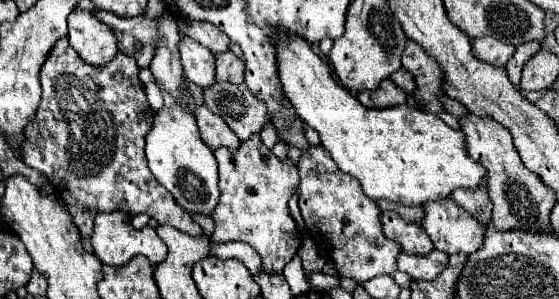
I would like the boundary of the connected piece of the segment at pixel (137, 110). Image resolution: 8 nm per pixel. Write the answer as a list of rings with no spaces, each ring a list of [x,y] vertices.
[[[67,38],[57,40],[45,66],[41,68],[43,98],[37,108],[33,122],[25,126],[25,140],[21,146],[23,162],[43,172],[49,182],[57,188],[57,194],[65,200],[81,236],[91,236],[93,220],[99,212],[123,210],[129,214],[149,214],[159,224],[171,224],[193,238],[201,236],[203,230],[191,220],[191,216],[171,198],[171,194],[153,178],[145,158],[145,136],[151,128],[153,110],[143,92],[143,84],[137,78],[137,62],[127,54],[119,52],[107,66],[89,66],[71,48]]]

